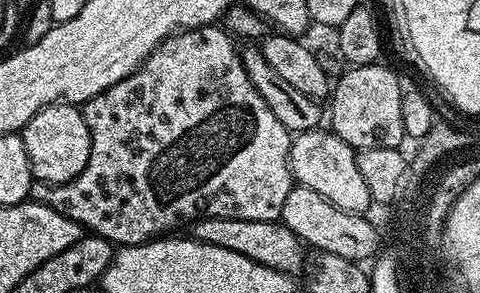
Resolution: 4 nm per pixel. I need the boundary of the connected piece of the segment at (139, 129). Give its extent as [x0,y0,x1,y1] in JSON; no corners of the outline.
[43,25,295,246]

